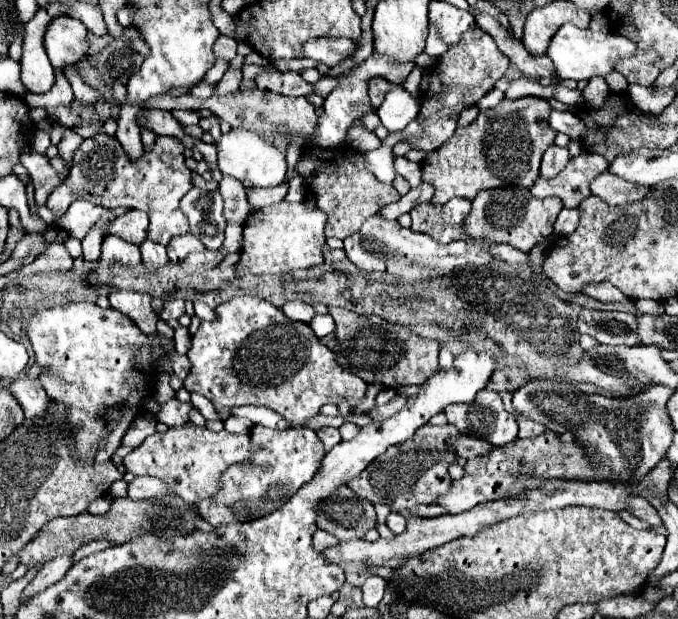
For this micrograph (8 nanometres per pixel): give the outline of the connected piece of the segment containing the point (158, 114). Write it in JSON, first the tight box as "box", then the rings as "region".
{"box":[137,110,183,138],"region":[[[141,110],[137,114],[137,124],[145,126],[155,132],[157,136],[175,136],[175,138],[183,138],[183,126],[171,116],[171,112],[161,112],[161,110]]]}

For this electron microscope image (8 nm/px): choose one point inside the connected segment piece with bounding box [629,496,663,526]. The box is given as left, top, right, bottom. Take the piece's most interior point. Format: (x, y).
(640, 507)

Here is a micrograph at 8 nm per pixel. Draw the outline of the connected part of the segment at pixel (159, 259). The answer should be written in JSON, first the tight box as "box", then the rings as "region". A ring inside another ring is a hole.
{"box":[141,240,169,268],"region":[[[145,240],[145,242],[141,242],[141,258],[143,258],[143,262],[145,264],[149,264],[149,266],[153,266],[153,268],[157,268],[157,266],[165,266],[167,262],[169,262],[169,256],[167,256],[167,250],[165,250],[165,246],[161,246],[161,244],[157,244],[157,242],[153,242],[153,240]]]}

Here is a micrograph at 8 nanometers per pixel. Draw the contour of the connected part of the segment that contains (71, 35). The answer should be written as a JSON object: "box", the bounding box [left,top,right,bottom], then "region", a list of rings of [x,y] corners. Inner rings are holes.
{"box":[43,16,87,68],"region":[[[57,16],[47,26],[43,46],[53,66],[63,68],[65,64],[75,64],[87,52],[87,28],[79,20]]]}

